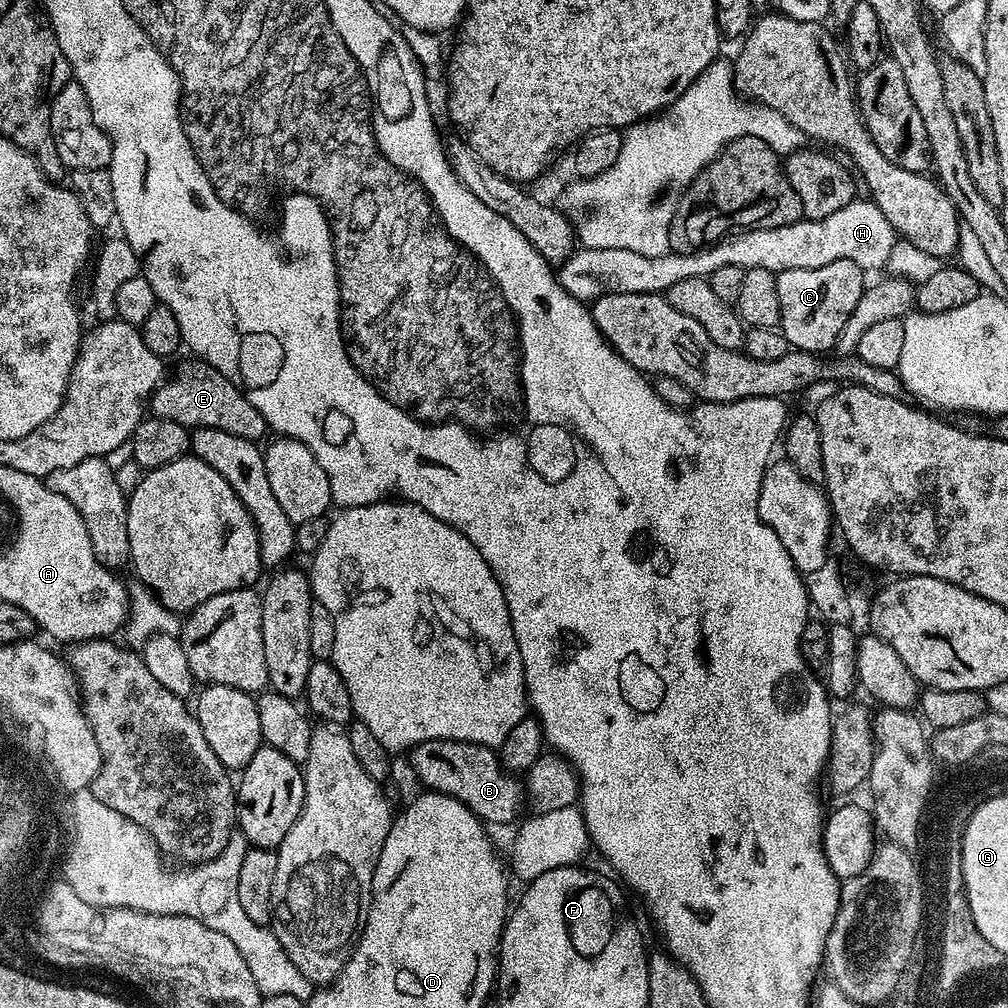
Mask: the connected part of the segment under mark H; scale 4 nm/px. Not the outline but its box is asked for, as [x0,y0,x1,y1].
[558,198,897,302]

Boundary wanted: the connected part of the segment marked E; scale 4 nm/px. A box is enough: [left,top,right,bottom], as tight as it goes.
[150,358,269,441]

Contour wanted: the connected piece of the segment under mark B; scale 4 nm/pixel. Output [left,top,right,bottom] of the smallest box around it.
[406,740,526,825]

